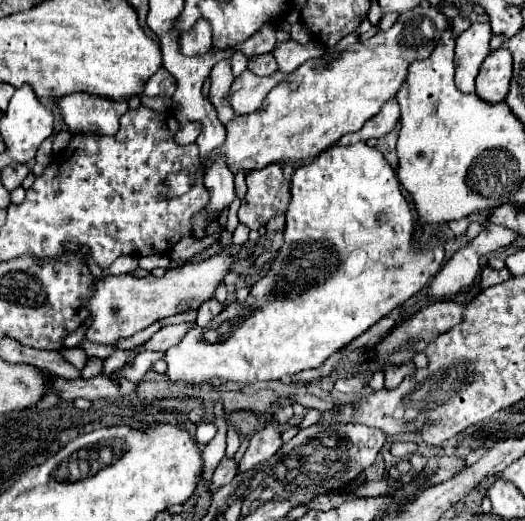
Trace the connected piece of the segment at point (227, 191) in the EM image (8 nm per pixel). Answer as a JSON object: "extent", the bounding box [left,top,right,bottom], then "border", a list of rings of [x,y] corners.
{"extent":[192,157,234,239],"border":[[[214,157],[208,161],[204,185],[210,193],[210,201],[192,219],[194,239],[204,239],[208,225],[212,221],[218,221],[220,213],[234,201],[234,175],[230,175],[230,169],[226,167],[226,163],[222,163],[222,157]]]}

